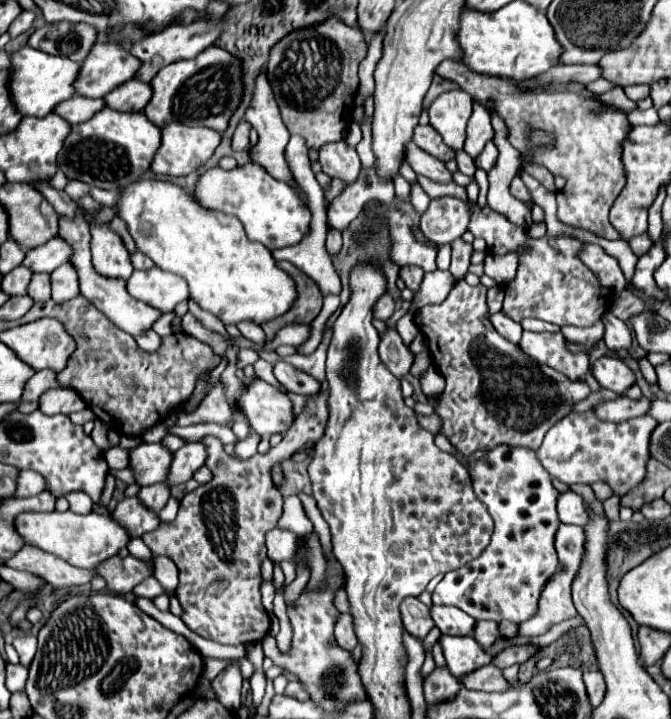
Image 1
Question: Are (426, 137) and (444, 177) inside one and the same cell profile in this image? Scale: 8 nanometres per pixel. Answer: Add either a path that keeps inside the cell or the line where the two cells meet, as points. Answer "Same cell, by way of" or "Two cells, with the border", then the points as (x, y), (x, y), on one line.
Two cells, with the border (415, 142), (421, 151), (446, 163)

